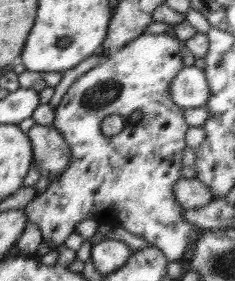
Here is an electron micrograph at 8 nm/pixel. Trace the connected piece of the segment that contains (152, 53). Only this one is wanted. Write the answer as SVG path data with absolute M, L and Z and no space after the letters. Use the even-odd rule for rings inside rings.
M144 32L138 39L134 39L128 43L127 46L105 57L97 66L88 70L86 74L82 74L82 76L68 88L60 104L54 108L54 124L52 124L52 126L62 134L64 142L69 146L70 163L68 163L68 167L66 167L62 173L58 174L58 177L51 181L44 192L36 196L36 198L30 201L23 209L27 212L28 220L31 220L32 224L39 225L46 242L52 242L52 244L56 245L63 244L66 238L75 231L75 226L78 222L82 222L82 220L86 219L95 219L99 224L110 224L112 227L120 226L132 234L141 236L146 242L150 242L150 245L158 247L169 261L182 260L184 251L188 249L188 243L190 243L192 239L196 239L196 235L198 235L200 231L203 231L182 216L183 208L176 202L174 194L174 183L182 178L183 151L186 146L186 131L188 131L189 126L186 124L186 120L184 120L184 109L180 108L180 106L176 106L176 104L172 102L169 88L174 76L176 76L182 67L182 54L180 52L180 40L178 40L178 38L174 37L170 32L157 35ZM136 110L143 112L140 123L134 124L127 121L127 126L122 128L122 131L116 134L116 136L106 137L106 135L102 135L100 124L102 124L102 120L104 120L106 116L122 116L124 120L127 120Z

